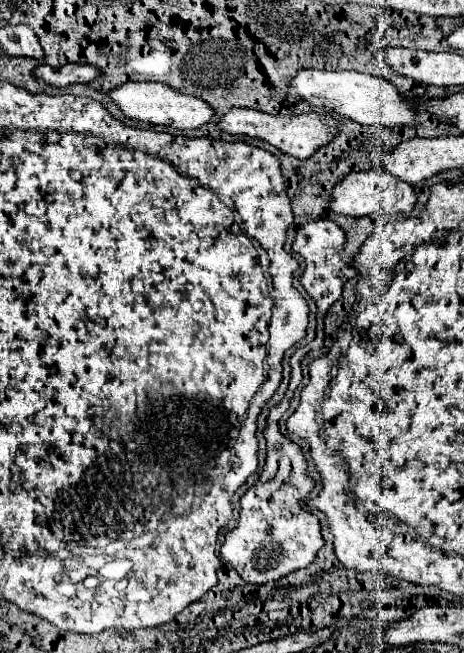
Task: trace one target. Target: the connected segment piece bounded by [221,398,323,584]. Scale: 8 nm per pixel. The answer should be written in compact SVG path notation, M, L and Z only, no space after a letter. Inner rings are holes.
M283 398L269 412L265 430L267 462L263 474L259 478L259 484L253 486L253 494L241 496L239 524L225 536L225 544L221 546L221 556L231 562L239 576L249 584L265 584L271 580L279 580L293 570L307 568L323 546L319 520L301 506L301 500L307 498L313 490L315 480L307 476L307 462L303 458L301 446L287 440L279 432L279 418L287 408L289 398ZM281 464L289 470L289 474L279 476Z

